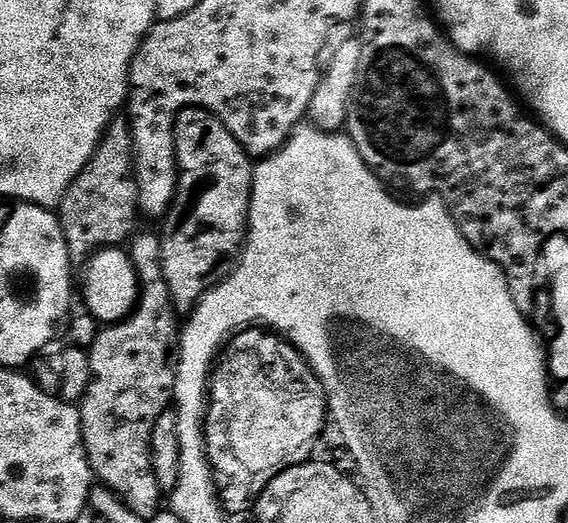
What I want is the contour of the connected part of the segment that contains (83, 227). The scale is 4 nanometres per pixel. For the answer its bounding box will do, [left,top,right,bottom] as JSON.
[58,116,141,267]

